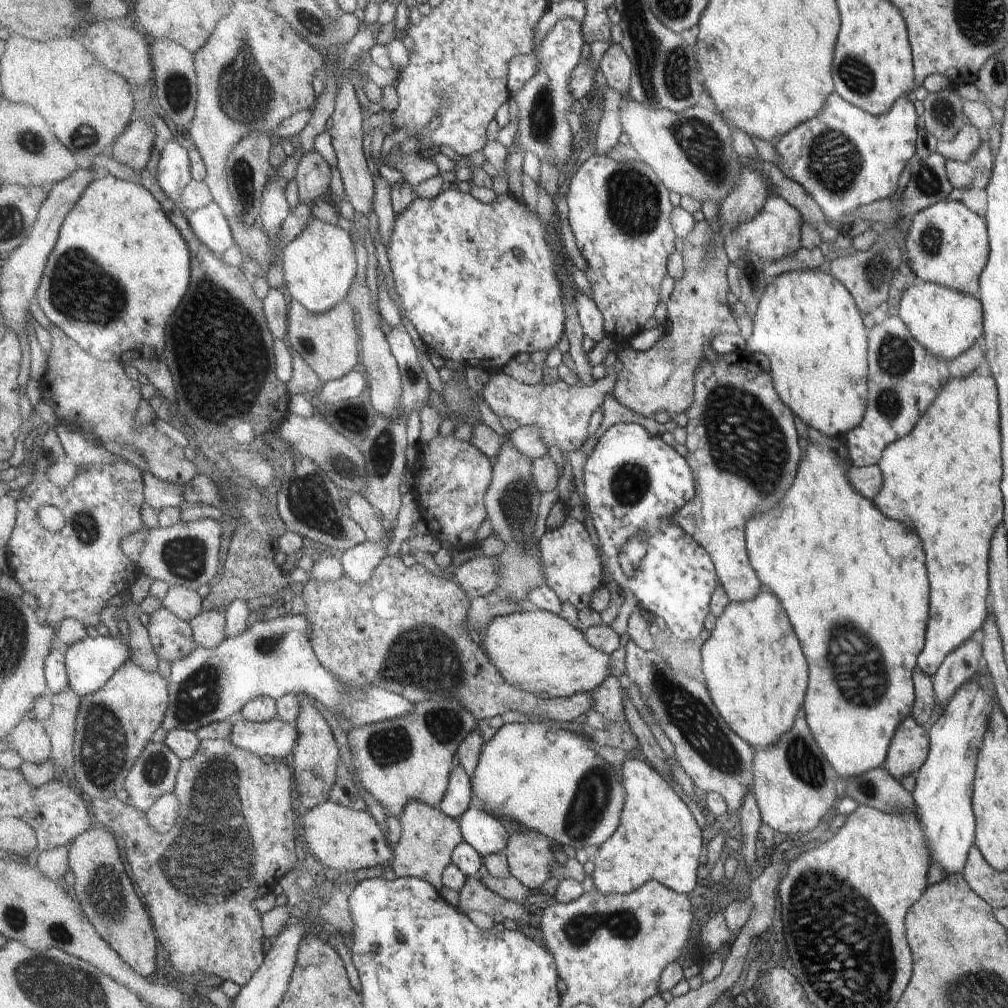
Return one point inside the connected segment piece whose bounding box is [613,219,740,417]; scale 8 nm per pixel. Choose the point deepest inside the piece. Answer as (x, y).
(662, 378)

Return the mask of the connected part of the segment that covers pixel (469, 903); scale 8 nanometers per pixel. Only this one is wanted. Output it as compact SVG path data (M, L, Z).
M479 877L468 878L459 893L458 908L467 915L473 910L479 910L494 918L501 916L514 921L523 920L523 923L534 923L533 916L527 910L526 904L505 900L501 895L493 892L489 886L485 886Z

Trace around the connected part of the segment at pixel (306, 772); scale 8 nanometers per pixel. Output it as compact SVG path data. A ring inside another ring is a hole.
M299 694L301 712L296 718L295 726L299 731L299 740L292 753L292 768L295 774L295 788L299 792L299 800L304 809L315 808L329 800L328 796L333 790L333 784L337 784L337 770L339 770L339 748L331 734L329 724L325 722L321 712L314 704L317 700L309 694Z

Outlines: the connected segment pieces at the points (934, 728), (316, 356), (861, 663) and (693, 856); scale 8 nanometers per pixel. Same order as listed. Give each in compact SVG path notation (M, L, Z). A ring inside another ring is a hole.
M975 641L962 642L953 652L950 652L944 659L937 672L930 678L934 694L934 704L942 708L941 716L931 724L928 734L928 751L921 768L913 772L915 788L910 792L915 804L915 814L923 838L927 840L927 854L929 862L939 866L945 874L960 874L965 866L966 854L971 844L974 843L974 818L971 810L971 786L973 786L973 775L977 750L981 748L983 736L987 732L987 718L991 714L991 702L996 699L993 686L988 689L980 685L980 678L971 678L979 666L983 666L981 646Z
M291 298L288 301L289 308L289 324L288 324L288 336L287 343L290 348L295 348L297 352L303 356L307 364L317 372L319 378L323 380L323 383L331 387L337 379L342 379L347 376L351 371L357 370L359 367L359 335L361 332L357 332L357 320L355 320L356 312L349 302L338 304L329 312L323 312L323 314L313 313L310 309L305 308L301 302Z
M807 427L806 440L807 446L805 446L803 457L799 460L795 480L787 488L787 492L781 496L779 504L769 508L767 512L755 514L755 516L751 516L747 520L745 532L746 551L749 553L751 568L754 569L761 588L771 592L783 607L795 638L798 640L799 648L801 648L801 652L805 656L807 674L809 674L805 700L803 700L805 722L807 722L819 750L831 765L836 776L846 779L859 776L859 774L863 774L867 770L881 767L895 728L899 726L901 720L905 720L911 714L911 705L915 700L911 671L917 668L916 658L919 656L919 652L923 648L923 640L925 640L929 586L927 586L927 574L925 568L923 568L921 540L915 536L915 532L911 528L907 528L906 524L883 516L871 504L870 500L859 496L849 486L845 472L847 472L851 462L842 439L823 436L814 428Z
M629 759L622 765L627 791L622 823L618 831L600 846L593 872L595 888L603 894L631 894L650 880L658 880L675 892L691 894L695 888L697 858L701 854L701 830L691 818L691 808L667 779L651 765Z

